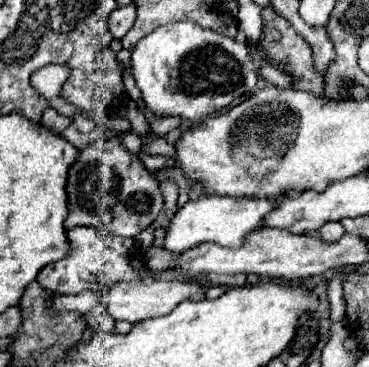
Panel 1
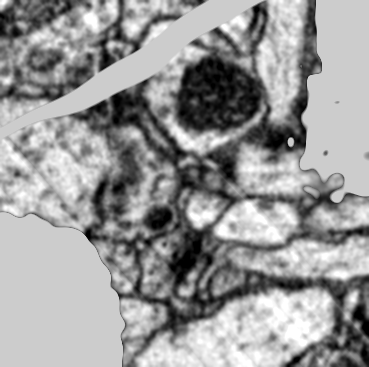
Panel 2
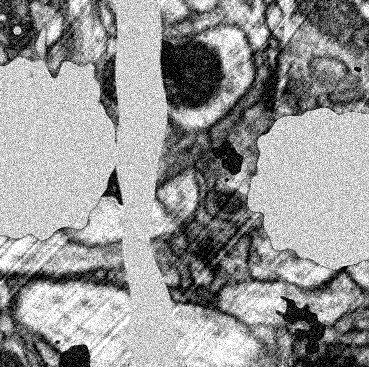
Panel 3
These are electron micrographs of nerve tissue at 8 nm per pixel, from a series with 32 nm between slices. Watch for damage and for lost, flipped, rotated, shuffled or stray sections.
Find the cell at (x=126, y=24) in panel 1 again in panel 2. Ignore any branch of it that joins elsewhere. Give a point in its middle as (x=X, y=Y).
(x=111, y=11)

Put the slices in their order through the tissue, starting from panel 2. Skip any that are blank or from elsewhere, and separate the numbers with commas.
2, 3, 1

